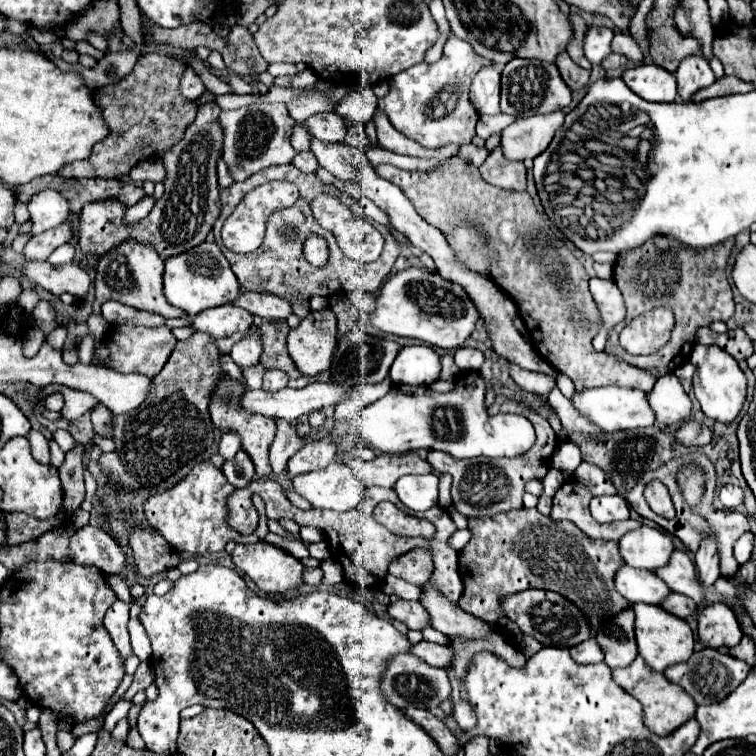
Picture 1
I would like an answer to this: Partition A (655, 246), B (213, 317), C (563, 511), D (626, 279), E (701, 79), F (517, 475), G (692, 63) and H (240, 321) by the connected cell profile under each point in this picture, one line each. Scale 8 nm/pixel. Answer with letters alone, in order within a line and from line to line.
A D
B H
C
E G
F

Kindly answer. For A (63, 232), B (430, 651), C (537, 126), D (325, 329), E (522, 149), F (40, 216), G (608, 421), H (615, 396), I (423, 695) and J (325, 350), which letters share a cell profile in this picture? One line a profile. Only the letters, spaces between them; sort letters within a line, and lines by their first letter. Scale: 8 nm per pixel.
A
B
C E
D J
F
G H
I

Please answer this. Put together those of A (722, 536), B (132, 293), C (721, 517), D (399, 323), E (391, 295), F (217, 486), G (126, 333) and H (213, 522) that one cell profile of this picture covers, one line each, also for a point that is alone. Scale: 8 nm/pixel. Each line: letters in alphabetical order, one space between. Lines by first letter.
A C
B
D E
F H
G

